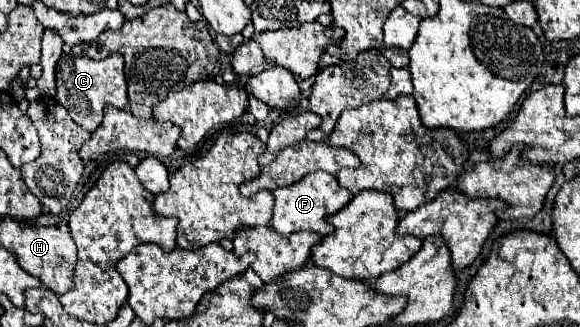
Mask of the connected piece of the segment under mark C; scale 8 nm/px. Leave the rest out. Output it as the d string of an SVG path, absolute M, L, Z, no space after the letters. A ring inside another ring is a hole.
M112 53L102 61L92 61L88 57L62 55L56 65L56 87L58 87L58 103L66 107L68 115L86 131L94 133L94 129L102 123L104 105L126 107L126 79L124 79L124 61L120 53Z

